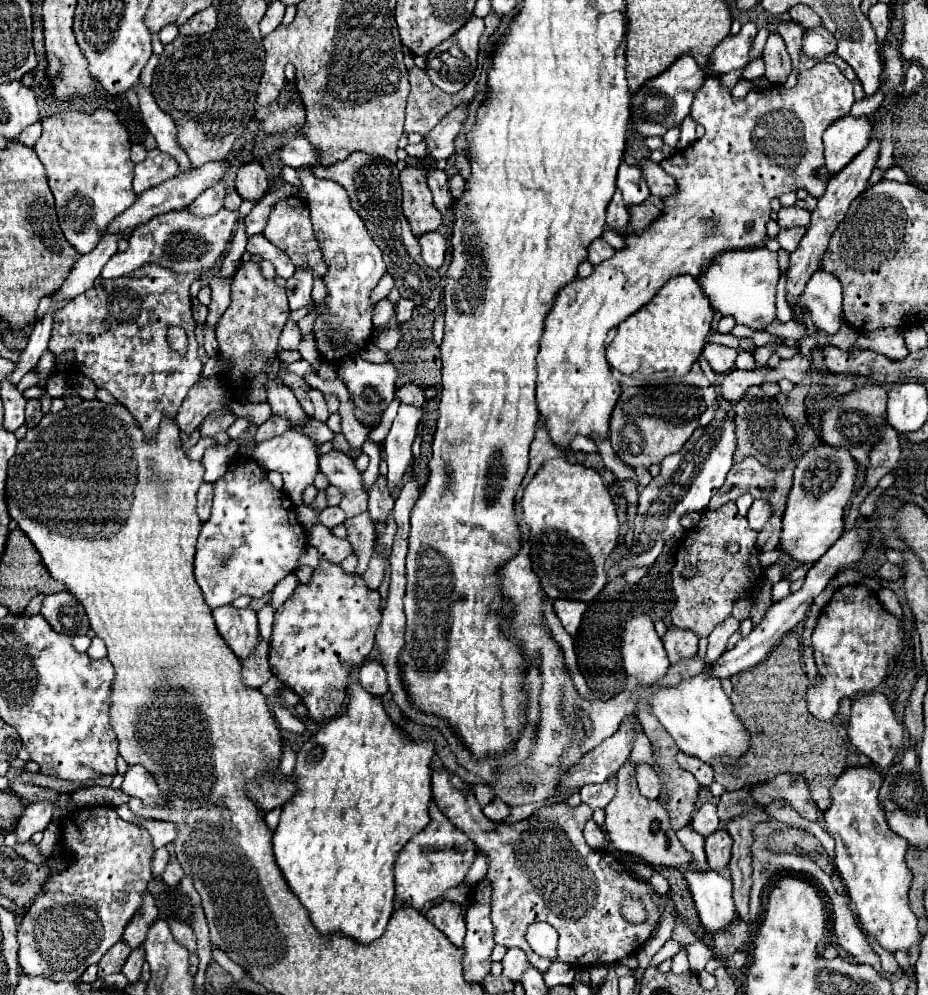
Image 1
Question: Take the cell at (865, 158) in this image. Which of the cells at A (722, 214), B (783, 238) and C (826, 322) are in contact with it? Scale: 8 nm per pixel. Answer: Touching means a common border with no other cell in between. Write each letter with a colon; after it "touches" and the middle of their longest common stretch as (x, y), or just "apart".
A: touches (825, 190)
B: touches (800, 240)
C: touches (804, 286)

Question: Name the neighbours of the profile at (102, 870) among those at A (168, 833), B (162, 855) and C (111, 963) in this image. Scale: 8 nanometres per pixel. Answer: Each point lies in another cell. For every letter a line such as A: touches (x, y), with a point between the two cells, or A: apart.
A: touches (149, 834)
B: touches (151, 863)
C: touches (108, 950)

